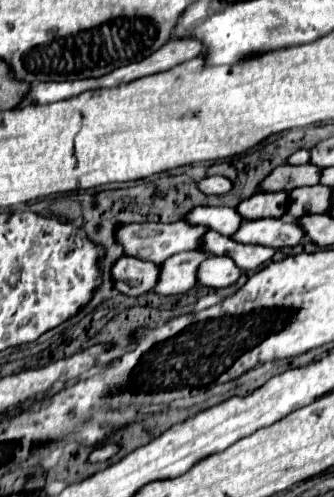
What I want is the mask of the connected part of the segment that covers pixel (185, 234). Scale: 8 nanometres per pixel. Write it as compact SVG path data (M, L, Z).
M184 220L174 224L154 224L154 222L142 222L142 224L122 224L116 232L116 244L124 248L126 256L134 256L140 260L148 260L154 264L164 262L172 254L178 254L182 250L196 250L196 242L200 242L200 234L204 234L208 228L204 226L190 226Z

